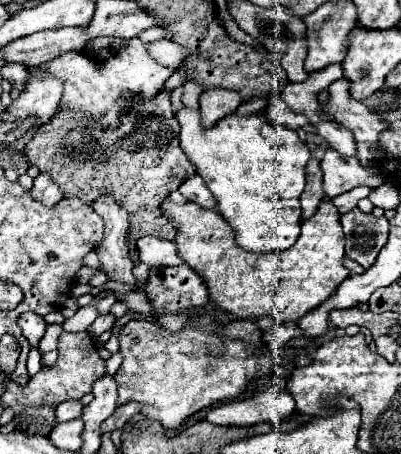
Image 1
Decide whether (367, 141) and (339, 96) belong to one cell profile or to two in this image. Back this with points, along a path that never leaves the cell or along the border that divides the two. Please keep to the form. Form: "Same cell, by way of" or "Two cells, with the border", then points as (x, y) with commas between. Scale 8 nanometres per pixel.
Same cell, by way of (368, 130), (350, 116)

